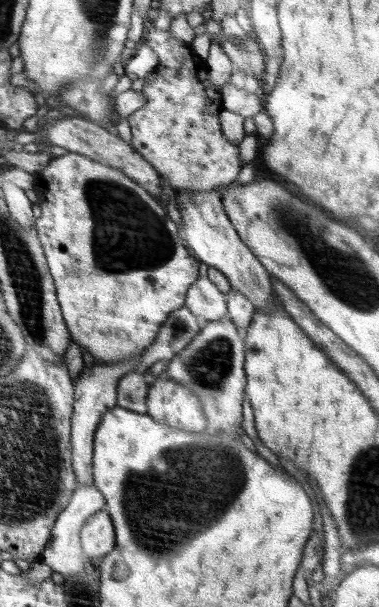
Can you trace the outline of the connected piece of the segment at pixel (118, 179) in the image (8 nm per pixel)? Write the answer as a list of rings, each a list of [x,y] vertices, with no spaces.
[[[69,154],[57,157],[39,174],[41,180],[35,186],[32,194],[41,205],[42,217],[35,220],[35,226],[39,230],[39,237],[43,241],[50,268],[56,278],[61,310],[63,310],[64,321],[68,325],[71,340],[79,343],[81,351],[85,352],[87,360],[91,363],[115,363],[115,361],[129,359],[133,355],[144,354],[147,347],[156,340],[161,325],[164,324],[165,320],[168,320],[169,315],[174,310],[180,309],[187,300],[188,291],[197,280],[197,266],[199,264],[197,264],[195,256],[189,256],[189,252],[185,248],[185,240],[179,238],[177,226],[165,216],[163,206],[159,206],[149,196],[145,188],[121,170],[97,162],[87,156]]]

